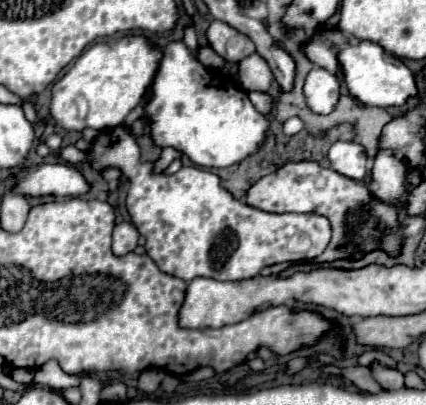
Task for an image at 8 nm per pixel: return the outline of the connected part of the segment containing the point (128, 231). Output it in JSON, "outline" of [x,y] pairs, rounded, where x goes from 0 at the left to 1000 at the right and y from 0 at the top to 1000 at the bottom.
{"outline":[[[300,546],[277,551],[268,560],[268,580],[263,580],[268,625],[272,630],[296,630],[296,625],[315,620],[319,605],[324,605],[324,585],[329,585],[329,575],[310,551],[300,551]]]}

